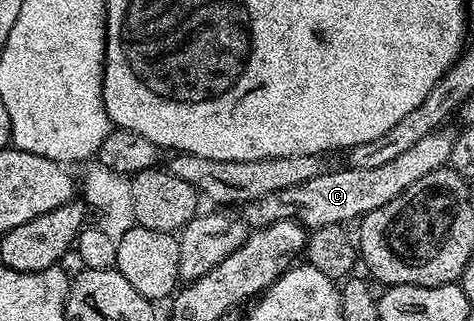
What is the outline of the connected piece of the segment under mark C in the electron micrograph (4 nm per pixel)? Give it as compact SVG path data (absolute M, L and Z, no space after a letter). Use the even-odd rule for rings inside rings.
M443 128L441 130L430 131L428 136L422 137L412 146L405 149L394 160L385 161L382 164L366 164L363 166L347 166L342 170L327 170L320 176L313 177L312 180L306 181L303 185L293 186L290 189L284 189L280 193L272 193L266 197L257 198L252 203L245 205L245 212L242 212L243 219L254 228L270 226L274 222L281 219L293 219L298 217L300 223L307 229L316 227L336 226L350 223L349 221L361 218L369 211L383 207L389 200L394 199L411 187L416 180L420 180L421 176L426 176L428 172L443 169L450 161L452 152L452 144L454 143L453 131Z

